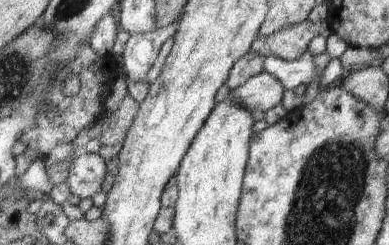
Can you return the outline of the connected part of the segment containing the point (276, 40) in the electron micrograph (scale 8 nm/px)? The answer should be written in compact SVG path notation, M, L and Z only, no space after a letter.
M307 19L268 36L256 35L251 42L250 50L264 58L273 56L284 60L292 60L307 51L307 43L315 35L325 37L329 32L330 24L328 21L313 23Z

